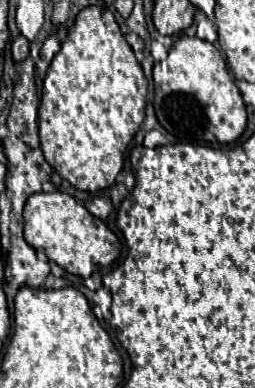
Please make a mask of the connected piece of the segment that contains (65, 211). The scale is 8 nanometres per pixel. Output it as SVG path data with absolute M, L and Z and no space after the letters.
M37 192L31 194L23 208L25 218L25 240L35 250L47 254L47 258L69 274L89 278L101 266L109 266L121 252L117 236L107 228L105 222L89 214L89 210L67 192Z

